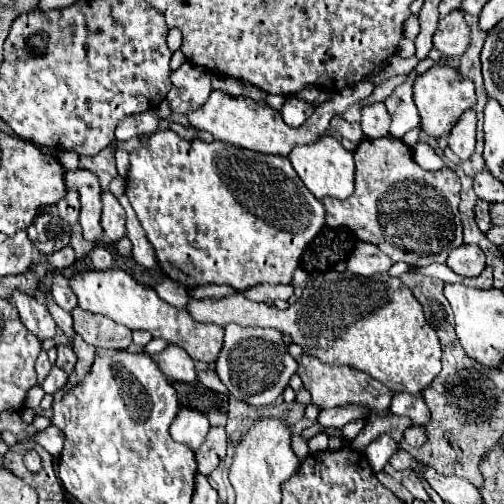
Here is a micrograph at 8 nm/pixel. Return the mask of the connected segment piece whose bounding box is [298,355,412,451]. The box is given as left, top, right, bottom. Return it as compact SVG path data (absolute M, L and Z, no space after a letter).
M302 355L298 359L298 375L300 375L304 387L310 391L312 403L320 409L342 407L342 405L360 405L360 407L368 409L368 415L364 417L364 429L352 441L352 445L358 451L362 451L370 441L374 441L374 437L380 437L382 433L388 433L390 437L394 437L394 441L400 443L402 433L406 431L406 427L412 425L412 421L408 417L398 417L394 413L390 413L392 391L388 387L384 387L382 383L378 383L376 379L372 379L370 375L366 375L364 371L354 371L352 367L326 365L312 355Z

